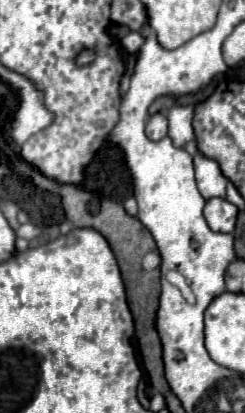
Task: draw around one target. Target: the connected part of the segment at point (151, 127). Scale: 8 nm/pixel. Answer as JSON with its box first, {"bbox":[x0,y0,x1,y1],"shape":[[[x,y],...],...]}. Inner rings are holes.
{"bbox":[146,112,168,140],"shape":[[[158,112],[158,114],[152,114],[148,118],[148,124],[146,124],[146,134],[150,140],[160,140],[168,134],[168,118],[166,114]]]}

